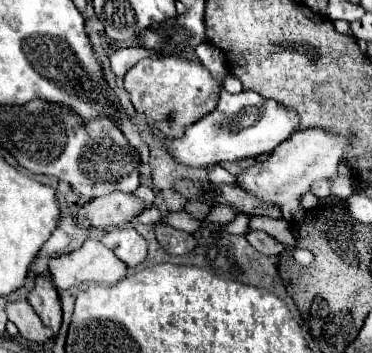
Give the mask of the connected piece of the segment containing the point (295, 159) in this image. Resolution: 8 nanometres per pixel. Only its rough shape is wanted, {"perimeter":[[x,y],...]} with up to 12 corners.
{"perimeter":[[298,130],[236,176],[240,188],[304,218],[298,198],[330,178],[346,138]]}

